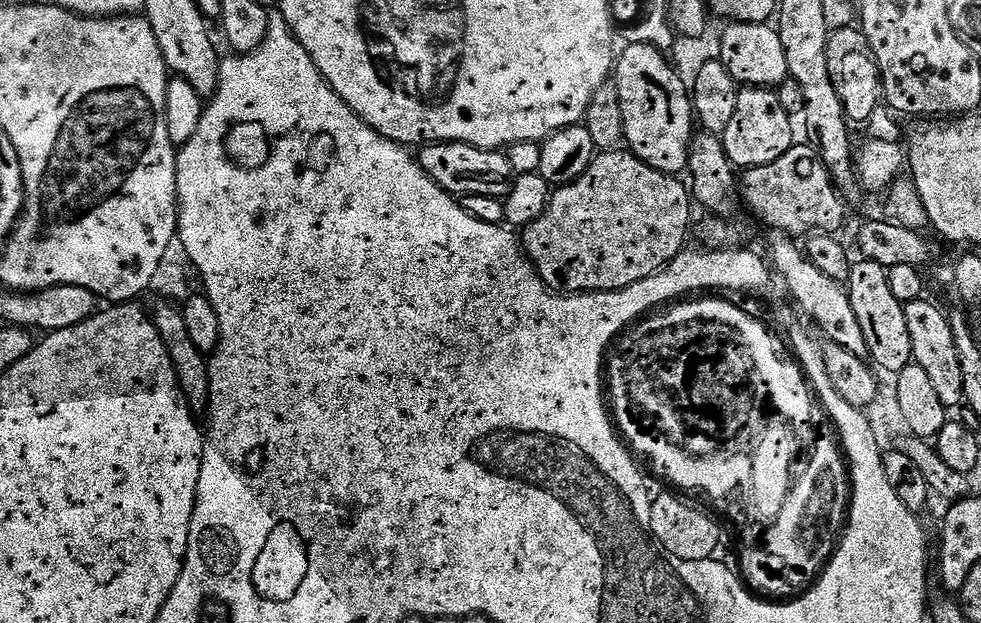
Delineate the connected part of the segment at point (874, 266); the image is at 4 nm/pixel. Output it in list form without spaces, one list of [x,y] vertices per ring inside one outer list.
[[[857,259],[848,269],[846,289],[850,306],[854,310],[854,318],[862,328],[863,337],[871,363],[881,373],[895,374],[902,371],[905,366],[913,363],[912,347],[910,346],[910,329],[906,326],[904,305],[898,298],[894,298],[894,290],[890,290],[888,269],[883,268],[878,262]]]

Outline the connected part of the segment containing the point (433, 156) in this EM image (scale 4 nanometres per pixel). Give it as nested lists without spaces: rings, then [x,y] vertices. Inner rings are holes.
[[[429,143],[418,152],[420,169],[433,182],[457,198],[466,196],[506,197],[512,189],[514,173],[507,155],[490,148],[475,148],[469,144]]]

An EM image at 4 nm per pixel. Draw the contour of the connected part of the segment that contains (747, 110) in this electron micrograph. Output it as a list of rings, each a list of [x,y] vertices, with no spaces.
[[[745,87],[738,91],[734,118],[722,133],[724,152],[733,169],[747,170],[773,164],[793,148],[792,120],[776,95],[775,91],[764,88]]]

